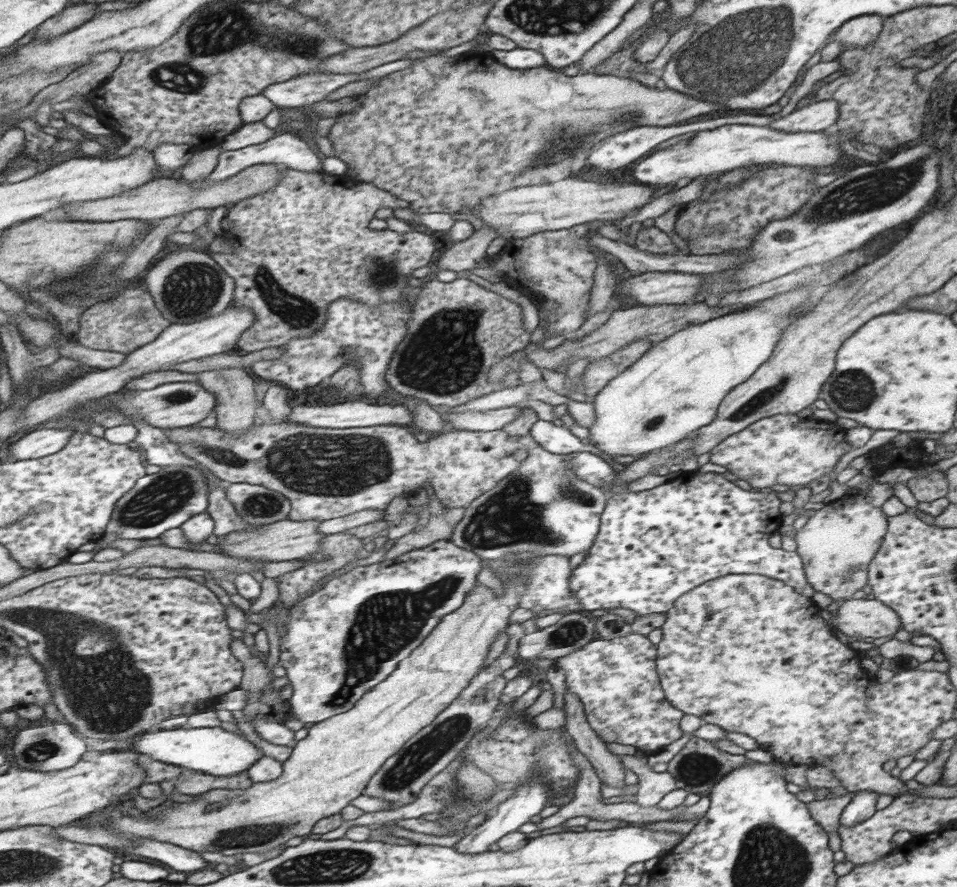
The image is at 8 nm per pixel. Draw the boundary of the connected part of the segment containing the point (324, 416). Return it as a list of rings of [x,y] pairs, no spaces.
[[[346,402],[336,406],[297,406],[287,422],[316,428],[365,428],[384,425],[405,427],[414,422],[414,413],[408,409],[408,406],[400,403],[382,404],[386,406],[374,406],[364,402]]]

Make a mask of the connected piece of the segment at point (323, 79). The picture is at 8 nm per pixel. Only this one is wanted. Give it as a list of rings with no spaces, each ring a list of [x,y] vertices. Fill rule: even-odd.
[[[318,71],[269,86],[264,91],[264,95],[275,102],[278,107],[300,108],[310,106],[314,102],[327,100],[328,94],[336,92],[338,88],[346,86],[348,82],[359,80],[363,73],[324,74]]]

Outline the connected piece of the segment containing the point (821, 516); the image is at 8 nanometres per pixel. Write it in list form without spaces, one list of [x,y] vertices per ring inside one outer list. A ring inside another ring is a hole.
[[[876,483],[876,485],[872,485],[868,487],[867,489],[860,490],[857,494],[853,496],[849,496],[845,494],[843,497],[841,497],[838,500],[832,501],[829,504],[825,504],[823,508],[815,511],[815,514],[807,520],[807,523],[802,526],[799,530],[796,530],[796,536],[794,537],[796,539],[796,543],[798,543],[797,546],[797,553],[803,557],[803,566],[806,568],[806,577],[808,578],[808,581],[810,581],[811,585],[815,587],[815,590],[818,592],[822,592],[822,594],[827,594],[830,596],[830,598],[837,600],[848,600],[852,599],[852,595],[854,592],[858,592],[858,590],[862,590],[864,586],[866,586],[868,582],[868,567],[870,564],[870,561],[874,558],[874,555],[878,552],[878,549],[880,545],[882,545],[882,540],[884,539],[884,536],[887,532],[887,522],[888,522],[888,516],[884,514],[884,511],[882,510],[882,505],[888,498],[890,498],[893,495],[893,489],[892,489],[892,483]]]

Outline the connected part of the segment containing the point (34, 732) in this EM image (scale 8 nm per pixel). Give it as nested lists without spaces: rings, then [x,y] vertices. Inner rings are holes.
[[[51,724],[50,726],[28,727],[17,731],[13,752],[17,764],[26,770],[54,772],[74,768],[86,756],[88,742],[80,738],[70,724]]]

